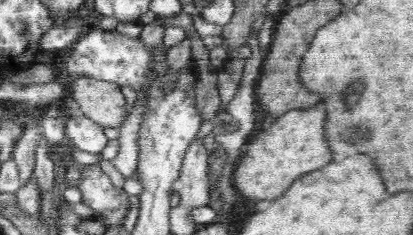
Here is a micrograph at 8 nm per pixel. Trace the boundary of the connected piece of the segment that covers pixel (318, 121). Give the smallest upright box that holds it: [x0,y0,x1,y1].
[232,103,332,206]

